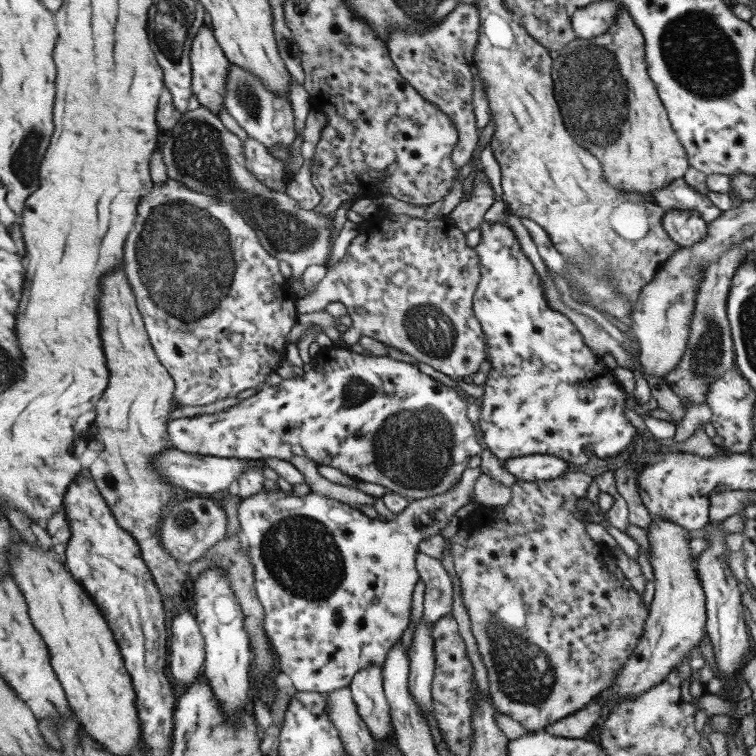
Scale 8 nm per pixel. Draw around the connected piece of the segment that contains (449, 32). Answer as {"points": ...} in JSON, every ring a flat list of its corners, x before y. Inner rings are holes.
{"points":[[459,3,446,17,436,22,433,26,426,28,423,32,413,32,413,35,405,30,395,30,388,37,387,47,391,59,398,72,408,81,419,94,432,105,438,107,452,122,458,130,458,145,452,152,452,162,461,168,472,158,472,153,478,144,478,128,475,122,473,107,474,90,474,49,478,43,480,29,480,12,472,4]]}

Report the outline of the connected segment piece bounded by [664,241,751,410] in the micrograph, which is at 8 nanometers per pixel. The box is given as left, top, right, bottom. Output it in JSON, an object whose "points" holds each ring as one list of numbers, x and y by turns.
{"points":[[743,241,728,248,720,260,710,262,706,268,696,304,694,304,694,316,690,324,690,338,688,338,688,348,678,366,664,376,668,386,680,397,684,410,688,409,691,403,706,402,708,385,718,380,720,375,730,369,735,364,734,342,732,338,731,326,726,312,726,301,730,295,730,285,736,269,740,269,740,263,746,259,748,252,751,252,749,241]]}

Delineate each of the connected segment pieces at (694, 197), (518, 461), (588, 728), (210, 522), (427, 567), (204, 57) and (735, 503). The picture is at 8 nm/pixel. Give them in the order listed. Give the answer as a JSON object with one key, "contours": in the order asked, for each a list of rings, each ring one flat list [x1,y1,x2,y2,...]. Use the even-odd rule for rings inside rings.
{"contours":[[[683,178,654,189,652,197,655,198,656,204,666,211,670,209,695,210,707,223,714,221,722,213,722,210,708,196,696,192,694,188,686,184]],[[530,454,504,460,502,466,516,476,516,480,549,481,562,477,571,466,562,458,550,454]],[[601,699,591,700,582,710,554,722,546,730,549,734,558,737,583,739,593,732,595,723,600,718,602,706],[558,722,560,722,560,728,558,728]],[[204,497,190,498,176,501,176,504,171,504,164,511,162,525,160,525,160,540,174,560,188,566,194,564,198,558,202,558,206,550,210,550,225,538,226,528,227,516,221,506]],[[420,550,417,552,415,564,419,578,425,584,423,619,426,623,433,624,440,617,452,612,452,581,438,559]],[[208,26,198,28,192,41,190,62,191,92,196,95,201,107,219,116,220,109,226,109,223,99,230,63]],[[731,490,724,493,710,493,709,515,710,522,722,522,729,516,743,510,743,503,752,500,755,490]]]}

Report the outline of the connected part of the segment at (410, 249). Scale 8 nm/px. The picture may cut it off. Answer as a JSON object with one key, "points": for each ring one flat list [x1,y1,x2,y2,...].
{"points":[[394,213,390,214,390,216,378,217,377,220,365,220,363,225,358,226,357,230,357,236,347,246,346,253,344,253,342,259,334,263,330,269,327,269,326,276,316,285,314,292,295,301,293,305,296,307,298,314,320,312,325,310,328,303,340,302,340,304,345,305,346,314,352,320,352,326,341,334,341,338,345,340,346,344,352,345,358,342,362,336,370,336,370,338,392,346,392,348,396,348,396,350,400,350,404,354,414,356,419,363,428,364,434,370,438,370,438,372,442,372,442,374,446,374,446,376,454,380,471,381,473,374,478,372,480,364,486,362,486,341,484,341,482,325,478,322,476,315,474,315,474,309,472,309,474,292,478,282,480,282,480,259,478,259,476,249,468,245,465,238,467,234,446,218,438,217,438,219,428,221,422,218,412,218,406,214]]}

